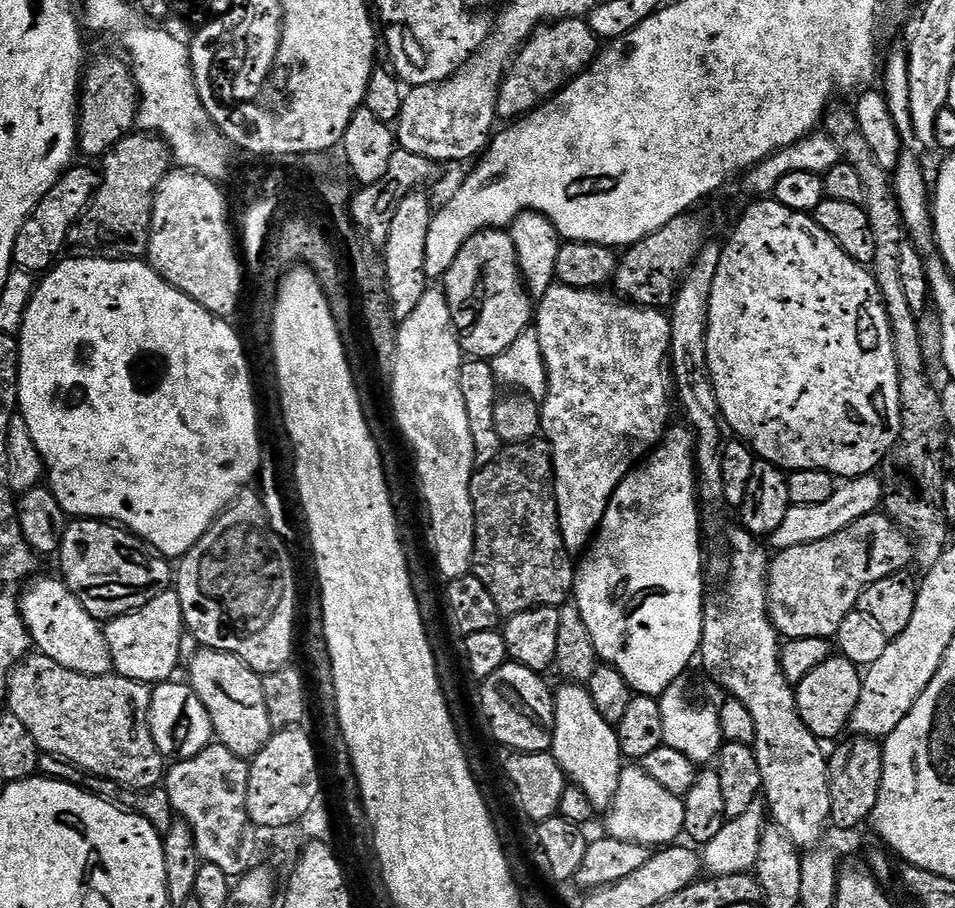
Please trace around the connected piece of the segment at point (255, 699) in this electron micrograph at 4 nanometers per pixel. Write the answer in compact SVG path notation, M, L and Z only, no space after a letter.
M201 648L194 660L186 665L186 672L187 683L210 714L215 739L239 756L251 758L259 754L274 731L266 710L261 673L246 666L242 658L213 648Z

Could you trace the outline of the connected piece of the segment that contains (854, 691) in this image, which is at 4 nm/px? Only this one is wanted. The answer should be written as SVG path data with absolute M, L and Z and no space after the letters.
M836 654L826 662L814 666L814 670L810 670L810 674L806 674L806 678L802 678L802 682L795 685L794 691L802 722L806 722L817 740L835 741L841 735L839 732L849 727L854 710L858 706L858 698L862 694L862 672L857 665Z

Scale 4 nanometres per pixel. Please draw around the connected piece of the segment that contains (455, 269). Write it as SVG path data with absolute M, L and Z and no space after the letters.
M489 230L474 234L474 238L470 238L462 250L458 250L458 258L454 258L450 270L442 277L442 291L450 306L452 325L456 328L460 350L465 357L491 362L495 356L502 354L502 350L514 346L514 342L518 342L521 334L529 331L533 323L534 301L524 286L514 242L507 231Z

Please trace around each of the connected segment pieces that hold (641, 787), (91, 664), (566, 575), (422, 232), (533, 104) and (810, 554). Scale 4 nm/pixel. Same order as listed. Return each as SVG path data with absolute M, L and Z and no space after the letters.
M642 766L621 767L618 794L614 794L612 806L607 809L606 816L608 816L607 835L631 844L668 846L679 841L684 831L683 799L670 794L666 786L654 782L654 778L650 778L650 774L646 774Z
M33 579L23 589L20 597L20 616L24 625L28 627L39 655L50 658L58 662L58 666L74 670L78 674L109 675L113 671L112 659L101 621L96 620L91 612L84 609L80 599L64 585L63 579L40 579Z
M528 442L505 447L495 460L473 471L470 486L476 523L471 575L476 576L486 590L490 590L494 606L498 606L504 618L522 614L531 608L559 608L561 604L569 603L576 587L574 556L562 542L553 488L552 457L547 451L539 452L532 447L536 446Z
M417 190L407 196L402 206L398 206L398 214L394 214L394 222L390 222L390 234L382 246L392 317L398 322L410 315L418 302L422 302L422 294L430 287L426 274L426 234L430 234L434 204L431 204L424 194Z
M583 19L558 20L541 27L536 35L520 49L520 69L509 71L500 85L496 115L512 122L540 107L545 100L571 84L591 65L598 55L598 41Z
M879 511L850 522L830 538L781 548L775 555L768 566L768 616L784 640L835 637L842 618L859 605L867 584L905 571L914 560L912 541Z

